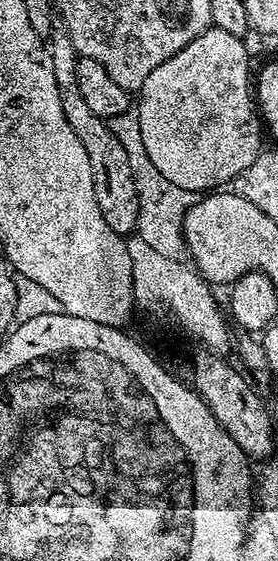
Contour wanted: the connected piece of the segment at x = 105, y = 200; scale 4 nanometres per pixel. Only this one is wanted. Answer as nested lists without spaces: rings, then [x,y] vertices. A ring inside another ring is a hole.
[[[61,35],[55,38],[54,44],[49,45],[52,70],[56,74],[56,86],[60,90],[60,106],[64,106],[68,126],[72,126],[76,138],[84,142],[88,162],[92,166],[92,186],[96,186],[96,202],[100,202],[100,214],[104,214],[104,222],[108,222],[108,226],[112,226],[112,230],[116,230],[118,236],[126,238],[138,227],[138,179],[134,176],[132,162],[128,162],[128,150],[120,146],[120,138],[116,138],[109,123],[97,116],[88,106],[88,102],[84,102],[80,82],[76,80],[76,68],[80,59],[78,51],[75,50],[69,35]]]

